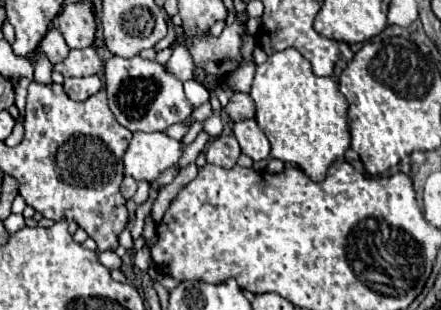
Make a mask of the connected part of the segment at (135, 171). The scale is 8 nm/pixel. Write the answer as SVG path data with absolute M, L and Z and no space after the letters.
M135 132L123 156L125 174L135 180L153 182L161 172L177 164L181 152L183 144L169 138L165 132Z

